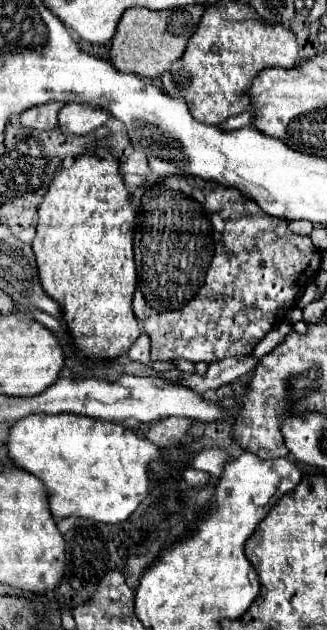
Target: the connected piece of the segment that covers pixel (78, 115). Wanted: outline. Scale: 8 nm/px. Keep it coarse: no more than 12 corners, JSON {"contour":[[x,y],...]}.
{"contour":[[66,104],[58,126],[70,134],[90,134],[110,114],[88,104]]}

